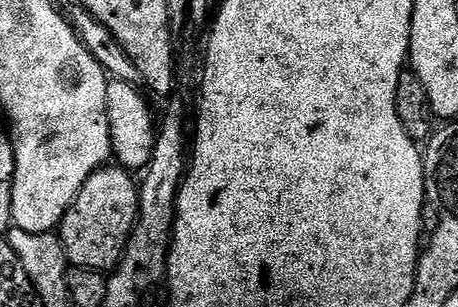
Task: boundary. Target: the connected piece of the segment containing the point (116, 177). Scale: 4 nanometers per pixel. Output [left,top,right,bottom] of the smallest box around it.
[60,164,138,272]

